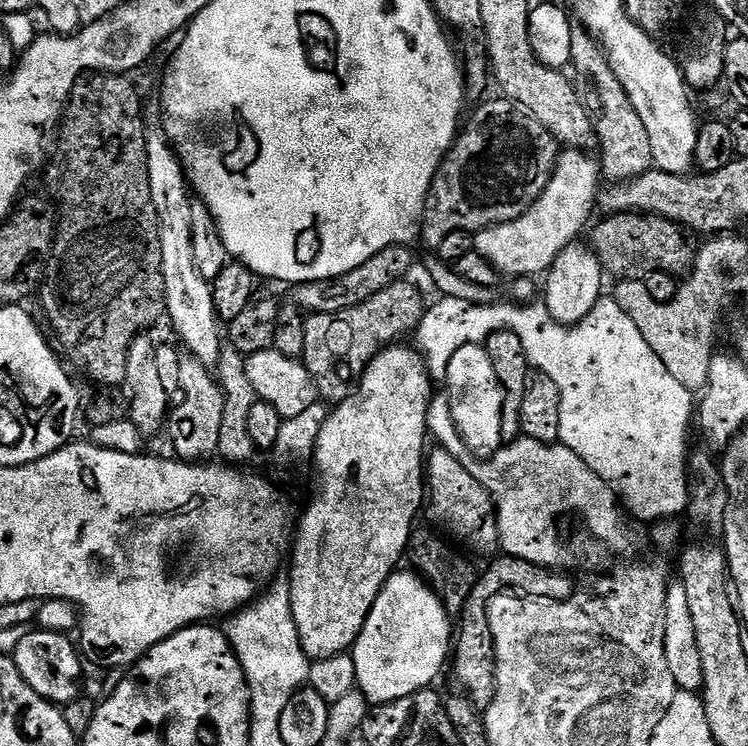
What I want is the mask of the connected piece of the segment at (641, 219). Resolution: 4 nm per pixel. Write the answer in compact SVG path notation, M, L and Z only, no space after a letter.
M623 212L622 214L618 214L617 216L604 216L601 221L601 224L598 225L596 229L594 229L595 227L591 229L591 232L593 232L592 240L590 239L590 247L592 251L595 252L597 258L600 259L600 265L603 266L605 273L607 273L609 277L616 276L615 279L617 281L644 281L644 279L646 279L650 274L654 274L655 272L671 272L673 274L681 274L680 272L687 273L694 263L694 244L692 248L691 242L688 241L688 239L690 239L689 233L685 231L685 229L681 228L680 225L676 224L673 220L667 220L662 216L650 216L643 212Z

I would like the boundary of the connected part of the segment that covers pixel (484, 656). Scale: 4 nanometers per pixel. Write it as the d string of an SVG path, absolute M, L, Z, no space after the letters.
M507 554L497 555L492 561L493 564L485 572L483 569L477 575L474 590L470 598L466 598L466 606L460 611L458 631L454 636L456 676L464 683L463 691L481 710L490 707L496 693L496 655L488 625L488 603L505 590L519 590L537 598L567 598L574 591L574 584L566 577L559 576L559 571L544 568L541 564L526 562L522 558L514 558Z

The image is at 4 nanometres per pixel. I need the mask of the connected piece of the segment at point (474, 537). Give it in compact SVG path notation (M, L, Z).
M439 446L434 450L426 460L426 508L431 518L451 541L467 551L495 555L500 548L500 535L492 496L449 451Z

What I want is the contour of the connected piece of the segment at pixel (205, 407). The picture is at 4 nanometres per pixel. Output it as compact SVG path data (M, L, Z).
M181 355L182 402L171 409L166 420L166 436L172 439L172 448L177 457L185 462L204 462L218 453L218 433L222 427L224 395L219 379L210 371L209 365L198 358Z

